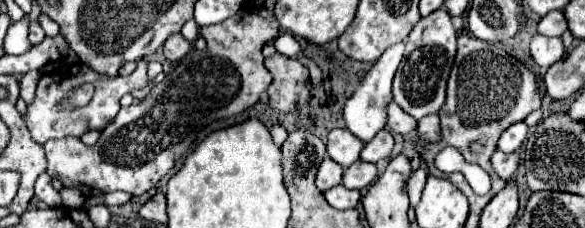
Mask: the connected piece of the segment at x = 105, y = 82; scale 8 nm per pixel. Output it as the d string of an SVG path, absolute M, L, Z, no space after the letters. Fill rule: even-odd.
M139 60L133 74L115 76L115 78L101 76L99 72L91 70L87 64L81 64L81 62L79 64L61 64L55 68L55 72L45 72L41 76L39 86L37 86L37 96L35 96L33 104L27 106L27 118L25 118L27 128L31 130L31 136L39 144L53 140L53 138L67 138L67 136L79 138L87 130L103 130L113 120L113 116L119 112L119 108L121 108L119 98L127 92L145 88L145 84L147 84L147 60ZM85 82L93 82L93 86L95 86L93 100L87 106L77 108L77 110L59 108L59 100L65 98L65 90L73 90Z

